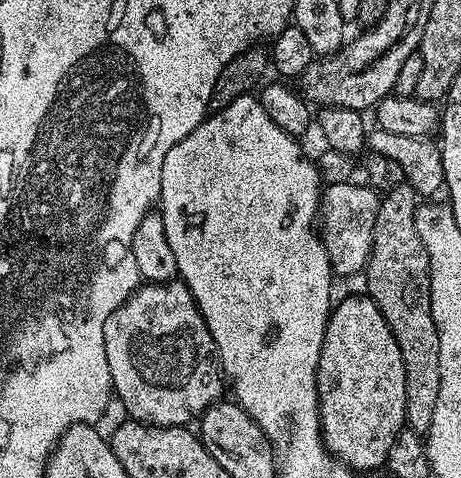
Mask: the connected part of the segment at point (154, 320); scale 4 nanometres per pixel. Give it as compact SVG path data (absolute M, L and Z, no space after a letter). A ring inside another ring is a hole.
M182 281L169 283L144 282L139 288L125 300L118 309L105 321L105 357L109 361L109 373L114 394L123 402L123 407L128 411L130 418L136 423L150 423L153 427L187 427L191 422L198 420L203 412L208 411L215 403L224 398L225 376L220 368L215 349L215 342L205 325L203 315L199 312L199 306L195 298L191 296L191 290Z

